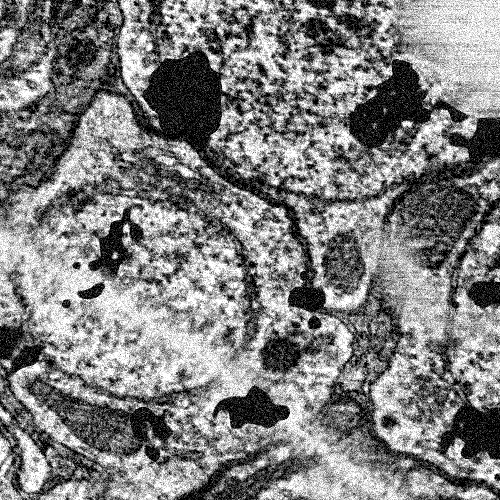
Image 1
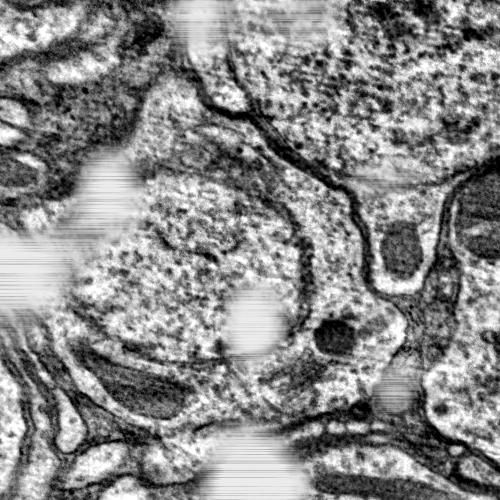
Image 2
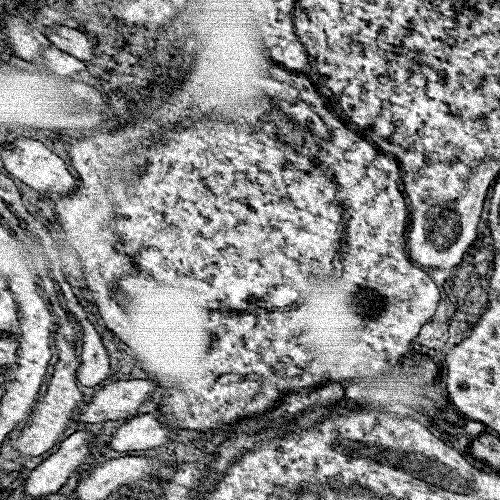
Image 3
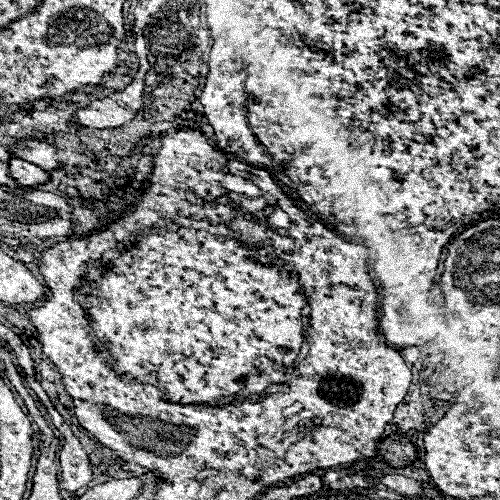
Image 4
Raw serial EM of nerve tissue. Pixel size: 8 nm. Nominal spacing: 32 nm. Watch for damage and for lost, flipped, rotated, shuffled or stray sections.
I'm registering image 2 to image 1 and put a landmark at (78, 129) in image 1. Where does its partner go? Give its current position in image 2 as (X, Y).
(141, 102)

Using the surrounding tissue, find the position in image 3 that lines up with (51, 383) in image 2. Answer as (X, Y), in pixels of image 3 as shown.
(78, 314)

